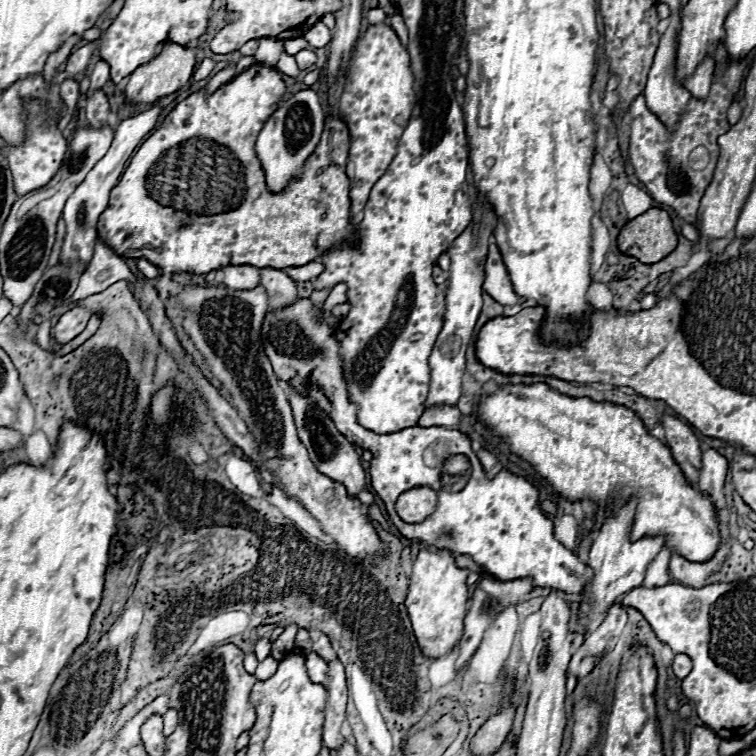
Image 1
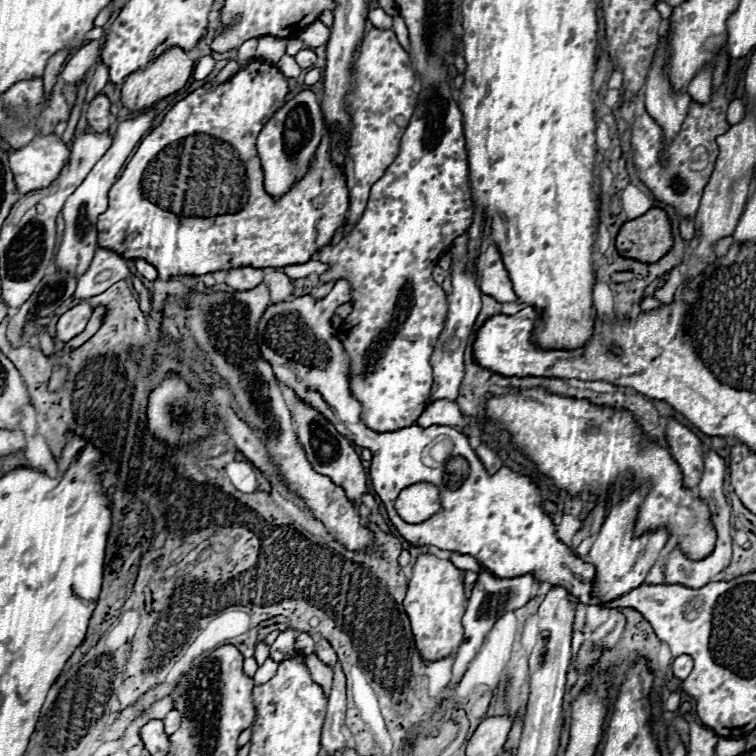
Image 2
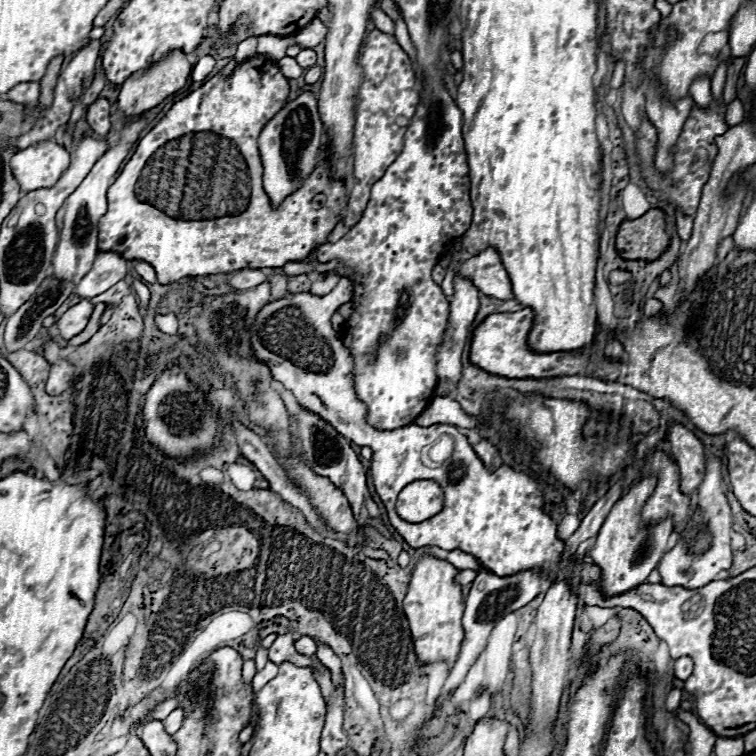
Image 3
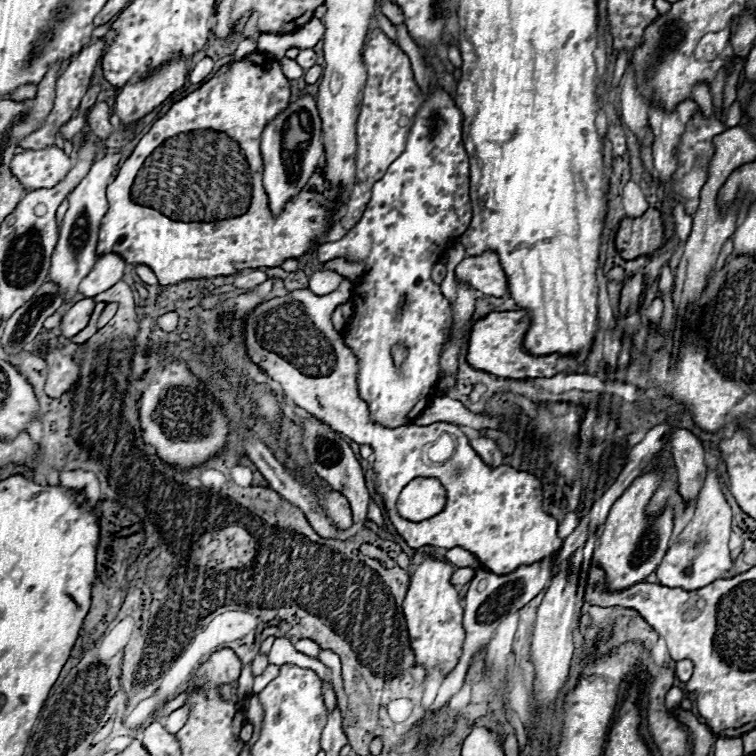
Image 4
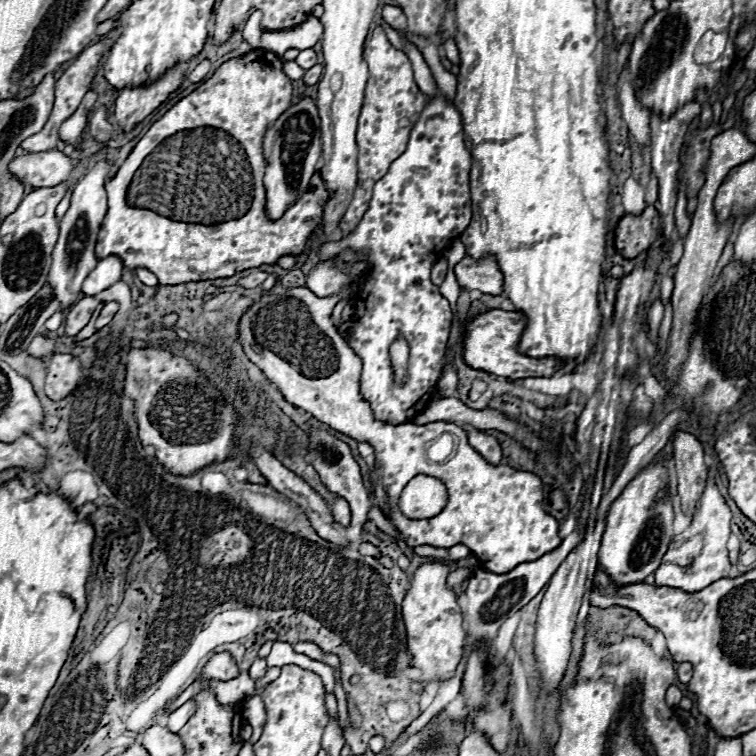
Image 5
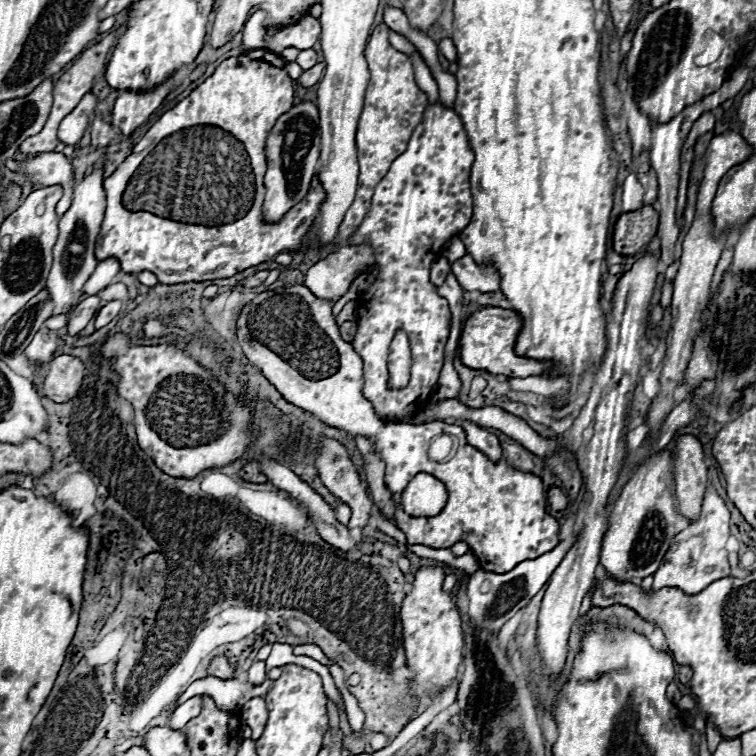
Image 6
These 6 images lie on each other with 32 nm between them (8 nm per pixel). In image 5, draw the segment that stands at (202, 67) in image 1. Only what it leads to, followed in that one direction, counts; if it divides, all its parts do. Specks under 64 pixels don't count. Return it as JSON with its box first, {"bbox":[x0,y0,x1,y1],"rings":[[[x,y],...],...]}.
{"bbox":[188,60,212,83],"rings":[[[204,60],[200,64],[198,64],[195,69],[189,74],[188,79],[192,83],[198,83],[203,80],[206,74],[209,72],[212,66],[211,61]]]}

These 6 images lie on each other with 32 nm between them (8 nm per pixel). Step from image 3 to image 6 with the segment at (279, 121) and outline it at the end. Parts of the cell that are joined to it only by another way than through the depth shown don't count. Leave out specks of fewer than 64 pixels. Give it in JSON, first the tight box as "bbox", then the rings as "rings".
{"bbox":[262,102,320,222],"rings":[[[300,102],[278,118],[266,140],[266,156],[268,172],[264,176],[266,198],[262,206],[262,218],[264,222],[278,222],[308,194],[316,170],[316,160],[320,156],[318,108],[312,102]]]}

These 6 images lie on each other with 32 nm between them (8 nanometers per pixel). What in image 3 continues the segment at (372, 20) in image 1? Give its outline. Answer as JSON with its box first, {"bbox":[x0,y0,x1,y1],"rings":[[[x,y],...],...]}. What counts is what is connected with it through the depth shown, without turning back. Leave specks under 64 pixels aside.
{"bbox":[372,10,394,34],"rings":[[[374,10],[372,12],[372,20],[374,20],[374,24],[376,24],[378,30],[382,30],[386,34],[394,34],[394,22],[382,10]]]}

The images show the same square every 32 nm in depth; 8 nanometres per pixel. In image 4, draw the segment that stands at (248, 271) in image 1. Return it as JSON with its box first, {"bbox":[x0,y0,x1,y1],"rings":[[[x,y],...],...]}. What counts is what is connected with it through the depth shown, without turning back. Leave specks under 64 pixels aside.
{"bbox":[234,270,268,290],"rings":[[[254,270],[254,272],[248,272],[248,274],[238,274],[234,286],[236,288],[244,288],[244,290],[250,290],[250,288],[256,288],[258,284],[262,284],[268,276],[260,270]]]}

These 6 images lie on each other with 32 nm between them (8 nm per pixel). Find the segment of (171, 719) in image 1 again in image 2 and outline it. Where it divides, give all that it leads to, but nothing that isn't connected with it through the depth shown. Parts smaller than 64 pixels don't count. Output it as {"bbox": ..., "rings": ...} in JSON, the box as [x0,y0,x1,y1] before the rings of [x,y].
{"bbox":[164,710,182,734],"rings":[[[178,710],[168,712],[168,716],[164,718],[164,730],[166,730],[166,734],[176,732],[180,728],[180,722],[182,722],[182,714]]]}

